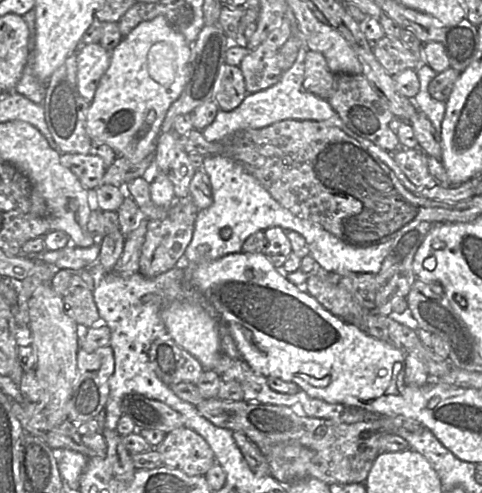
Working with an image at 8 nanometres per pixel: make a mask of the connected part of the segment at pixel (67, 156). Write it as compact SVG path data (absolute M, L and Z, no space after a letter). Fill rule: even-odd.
M61 153L60 161L79 180L87 191L94 191L101 184L106 168L101 158L92 154Z

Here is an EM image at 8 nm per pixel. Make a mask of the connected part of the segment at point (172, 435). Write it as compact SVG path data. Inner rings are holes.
M185 426L166 434L157 450L162 457L162 466L189 476L205 476L216 463L216 457L204 438Z

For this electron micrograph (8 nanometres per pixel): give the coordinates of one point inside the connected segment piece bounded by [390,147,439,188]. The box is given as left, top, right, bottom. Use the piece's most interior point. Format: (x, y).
(413, 163)

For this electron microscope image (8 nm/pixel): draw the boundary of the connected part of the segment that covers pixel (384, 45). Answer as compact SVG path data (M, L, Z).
M384 36L373 43L373 53L386 72L395 76L405 69L417 69L420 61L400 39Z

